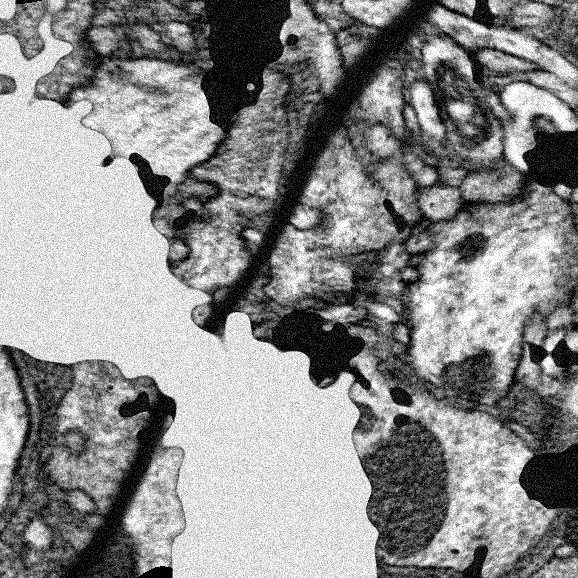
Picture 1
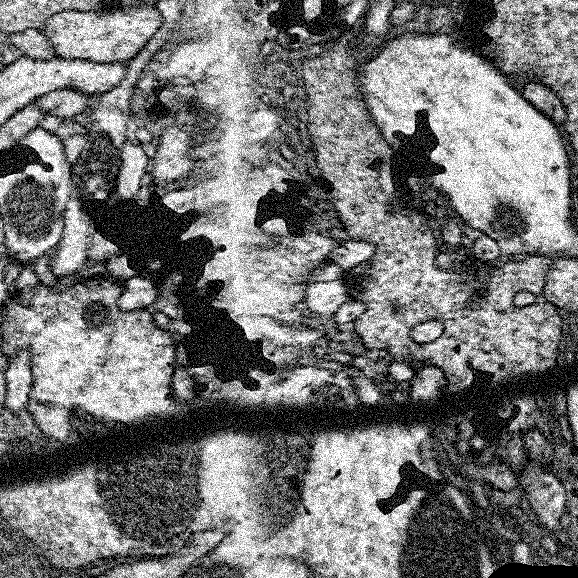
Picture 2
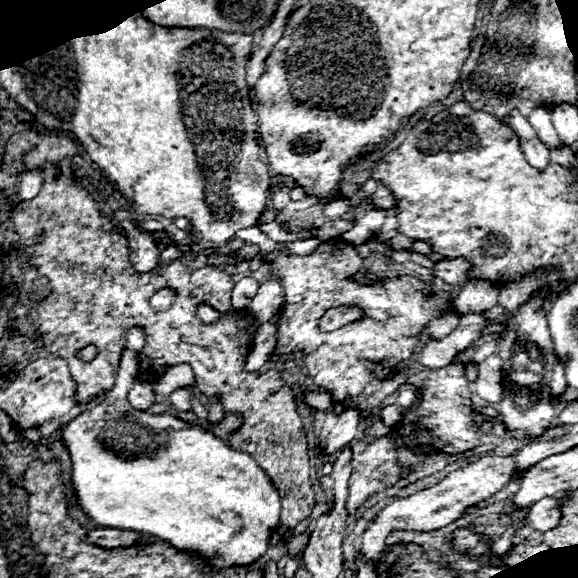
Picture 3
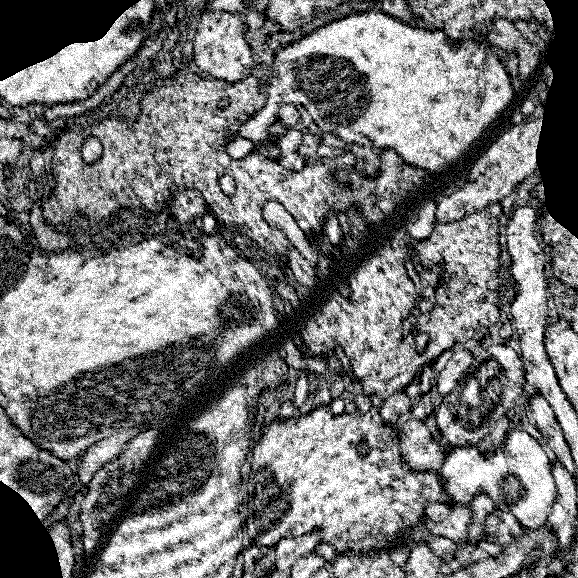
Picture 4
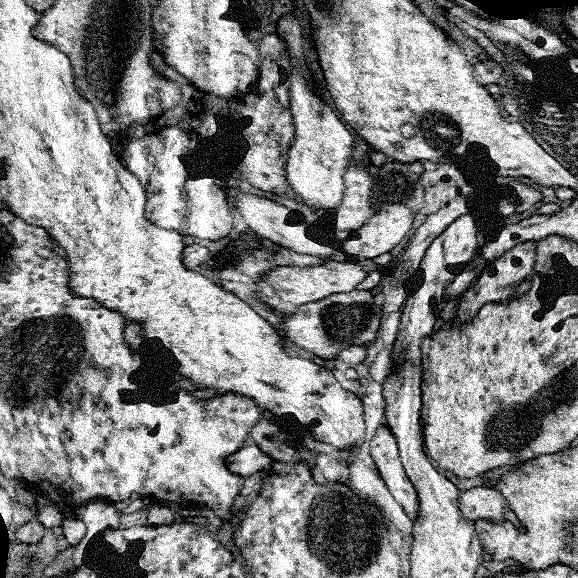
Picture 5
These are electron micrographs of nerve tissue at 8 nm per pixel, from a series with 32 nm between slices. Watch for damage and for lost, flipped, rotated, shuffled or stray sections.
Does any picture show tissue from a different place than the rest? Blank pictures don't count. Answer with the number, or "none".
5

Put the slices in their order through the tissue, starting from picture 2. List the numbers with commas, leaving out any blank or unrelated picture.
2, 3, 1, 4

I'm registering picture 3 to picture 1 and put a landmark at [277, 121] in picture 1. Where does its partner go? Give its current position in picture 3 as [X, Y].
[301, 464]

